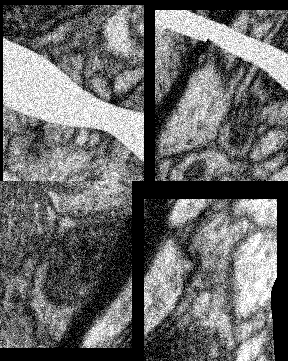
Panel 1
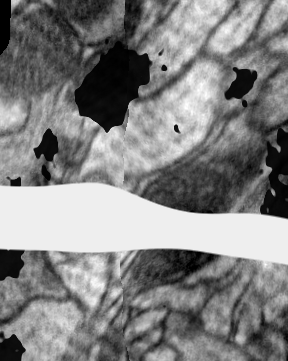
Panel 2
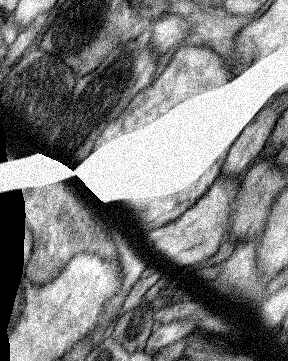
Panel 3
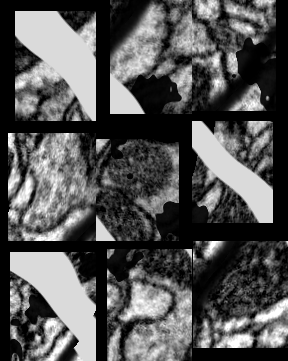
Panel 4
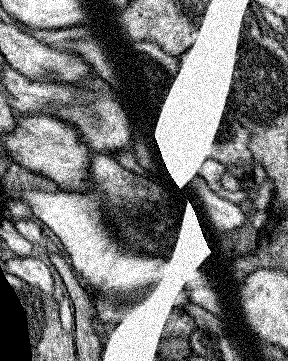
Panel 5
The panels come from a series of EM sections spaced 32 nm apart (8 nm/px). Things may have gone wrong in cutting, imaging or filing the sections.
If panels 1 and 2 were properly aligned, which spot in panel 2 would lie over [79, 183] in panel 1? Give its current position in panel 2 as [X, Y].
[103, 13]

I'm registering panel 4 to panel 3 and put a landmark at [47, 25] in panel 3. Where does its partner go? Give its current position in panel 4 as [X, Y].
[103, 164]

